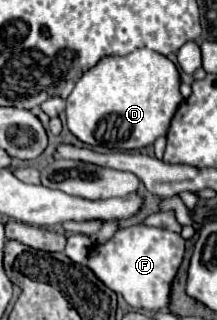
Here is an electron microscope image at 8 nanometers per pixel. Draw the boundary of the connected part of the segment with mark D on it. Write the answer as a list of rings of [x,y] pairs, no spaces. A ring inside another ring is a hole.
[[[136,49],[130,55],[124,57],[106,57],[96,67],[86,71],[80,81],[76,83],[74,91],[66,99],[65,113],[67,126],[72,135],[76,135],[86,145],[102,145],[108,149],[142,149],[152,145],[160,135],[166,135],[170,121],[176,113],[176,107],[182,101],[182,95],[178,91],[180,87],[180,75],[176,65],[150,49]]]

